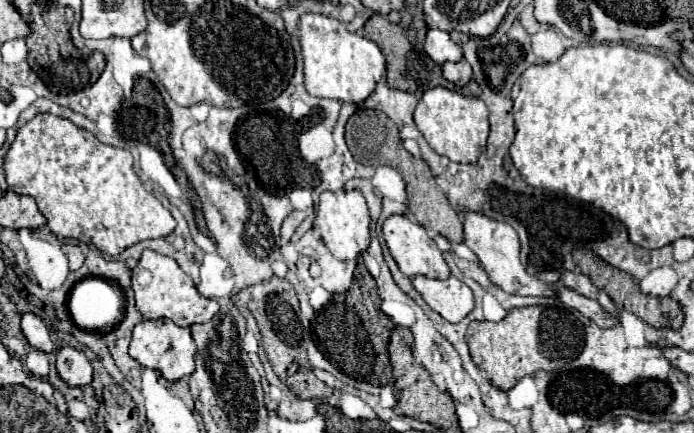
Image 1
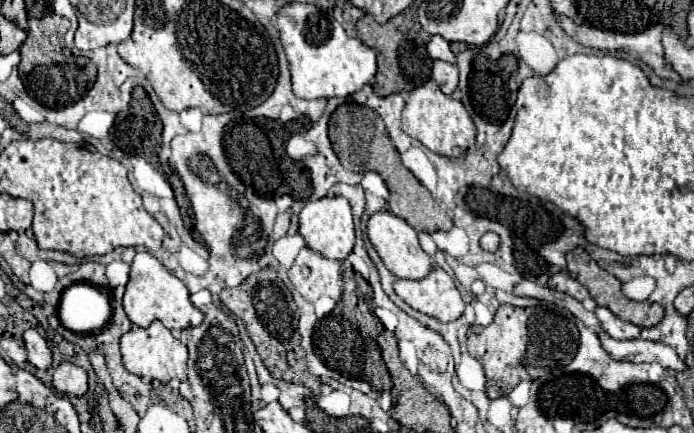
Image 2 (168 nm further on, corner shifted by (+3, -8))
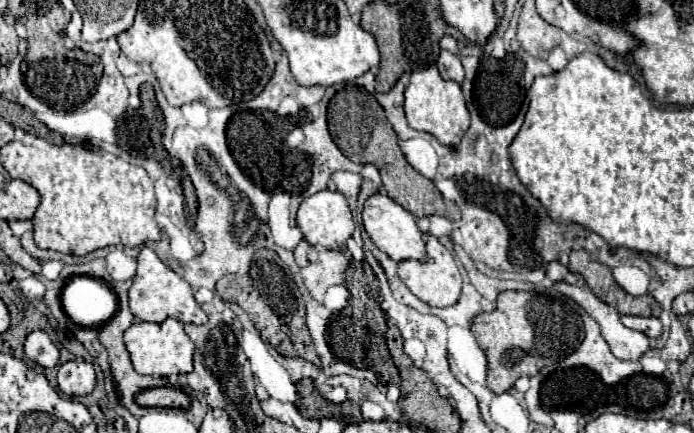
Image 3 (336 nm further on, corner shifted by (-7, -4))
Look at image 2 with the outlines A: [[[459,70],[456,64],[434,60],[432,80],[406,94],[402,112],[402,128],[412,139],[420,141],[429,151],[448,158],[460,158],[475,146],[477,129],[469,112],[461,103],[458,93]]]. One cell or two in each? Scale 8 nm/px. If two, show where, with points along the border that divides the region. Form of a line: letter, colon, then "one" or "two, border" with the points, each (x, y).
A: two, border (431, 80), (445, 93), (454, 95)

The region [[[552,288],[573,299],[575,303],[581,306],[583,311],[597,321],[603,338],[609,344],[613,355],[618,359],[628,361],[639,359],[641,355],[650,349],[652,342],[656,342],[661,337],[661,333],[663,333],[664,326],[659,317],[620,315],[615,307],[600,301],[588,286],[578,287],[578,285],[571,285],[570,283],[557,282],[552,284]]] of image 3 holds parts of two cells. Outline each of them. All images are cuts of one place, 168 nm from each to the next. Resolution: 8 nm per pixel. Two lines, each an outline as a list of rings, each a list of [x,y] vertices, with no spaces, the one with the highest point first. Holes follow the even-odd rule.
[[[557,282],[552,284],[552,288],[573,299],[583,311],[597,321],[603,338],[618,359],[637,360],[652,346],[652,342],[644,333],[625,327],[621,323],[617,309],[600,301],[588,286],[578,287],[570,283]]]
[[[620,315],[620,319],[625,327],[644,333],[651,342],[656,342],[663,333],[664,326],[659,317]]]

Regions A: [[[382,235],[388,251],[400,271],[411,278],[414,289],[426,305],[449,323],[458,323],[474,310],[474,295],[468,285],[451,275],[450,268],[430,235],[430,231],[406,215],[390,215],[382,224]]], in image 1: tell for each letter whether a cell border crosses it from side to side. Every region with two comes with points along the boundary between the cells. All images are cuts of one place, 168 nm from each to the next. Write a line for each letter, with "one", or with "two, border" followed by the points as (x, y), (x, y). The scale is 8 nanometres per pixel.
A: two, border (450, 275), (446, 278), (434, 278), (418, 274), (411, 278)

